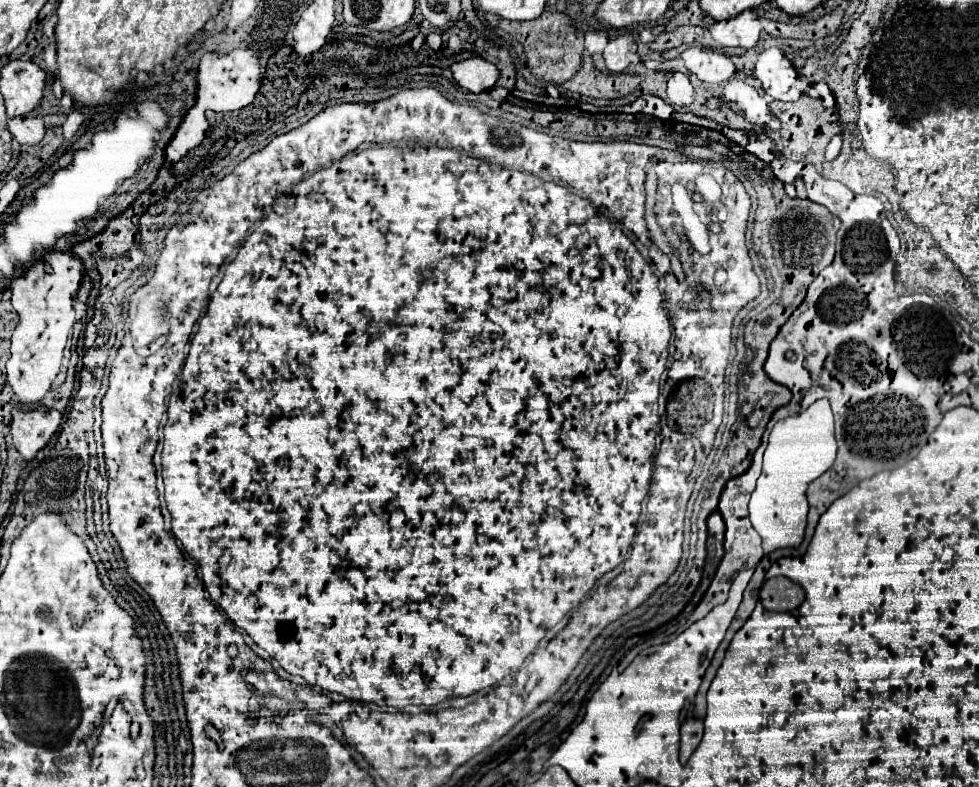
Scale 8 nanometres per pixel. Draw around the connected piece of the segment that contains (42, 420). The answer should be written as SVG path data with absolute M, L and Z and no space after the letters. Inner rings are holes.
M36 407L36 409L12 409L12 439L14 445L18 449L18 453L30 461L36 457L36 453L52 439L52 435L58 431L62 421L62 413L58 409L50 409L50 407Z

